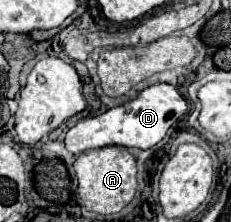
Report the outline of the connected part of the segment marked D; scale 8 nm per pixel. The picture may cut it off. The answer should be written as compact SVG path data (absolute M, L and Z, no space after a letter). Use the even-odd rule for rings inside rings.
M155 83L143 89L135 99L117 105L113 109L107 109L103 115L85 117L77 121L65 135L65 147L79 155L87 149L105 147L105 145L121 145L121 147L137 147L137 149L149 149L155 143L159 143L169 127L183 117L187 111L187 101L181 97L181 93L169 85L169 83Z

